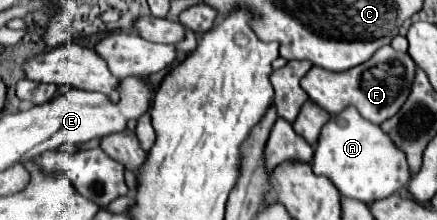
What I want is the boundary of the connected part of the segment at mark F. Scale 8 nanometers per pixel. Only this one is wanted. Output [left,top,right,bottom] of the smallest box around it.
[301,45,417,125]

